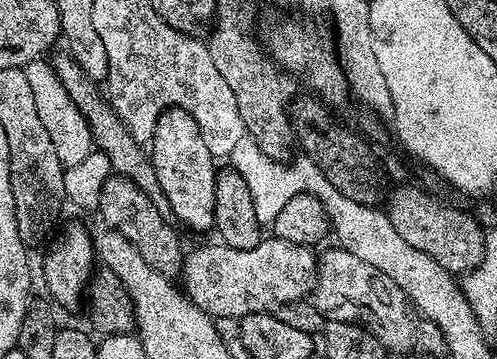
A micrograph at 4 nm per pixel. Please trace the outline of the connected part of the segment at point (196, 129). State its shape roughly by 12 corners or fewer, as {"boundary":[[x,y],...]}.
{"boundary":[[168,108],[148,143],[170,214],[214,230],[216,160]]}

